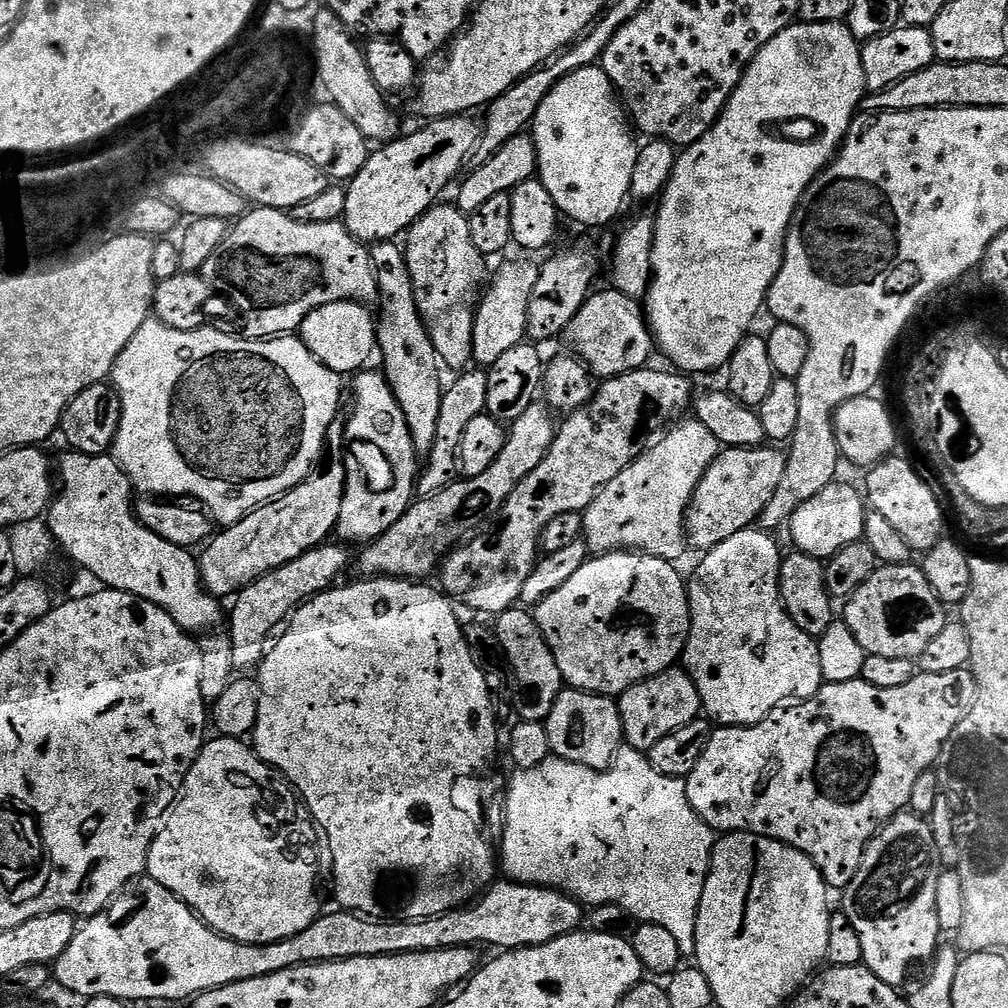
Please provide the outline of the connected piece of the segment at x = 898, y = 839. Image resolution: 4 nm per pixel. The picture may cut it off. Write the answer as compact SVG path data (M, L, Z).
M911 810L893 816L879 832L873 836L864 852L862 866L847 888L843 889L842 910L850 918L850 926L858 930L862 941L862 964L882 982L900 986L911 964L931 961L941 947L942 933L938 922L938 878L942 871L940 856L934 846L932 825L923 815Z

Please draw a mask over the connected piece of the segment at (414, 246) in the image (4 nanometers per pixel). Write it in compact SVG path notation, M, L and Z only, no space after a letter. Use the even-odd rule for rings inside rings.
M444 203L429 208L408 229L406 255L417 308L427 325L439 363L445 369L464 370L473 363L472 323L476 317L478 297L485 283L486 257L478 250L478 246L474 246L474 238L470 238L469 217L451 203Z

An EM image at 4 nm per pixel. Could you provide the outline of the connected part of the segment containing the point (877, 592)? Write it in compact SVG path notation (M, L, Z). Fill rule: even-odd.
M915 563L907 564L886 564L877 567L875 574L866 578L862 586L852 596L849 596L843 605L844 613L842 619L845 624L854 630L854 638L862 642L865 653L869 656L881 656L882 658L919 658L922 650L930 646L932 639L942 631L946 622L946 606L934 594L930 582L926 582L926 574L923 567Z

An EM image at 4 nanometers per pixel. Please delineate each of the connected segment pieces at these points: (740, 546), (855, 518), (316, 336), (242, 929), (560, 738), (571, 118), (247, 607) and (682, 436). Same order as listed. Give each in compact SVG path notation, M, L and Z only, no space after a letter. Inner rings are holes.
M756 526L743 528L734 538L726 538L726 542L718 542L718 546L707 549L701 555L704 557L700 565L692 572L692 580L690 576L686 584L689 622L682 668L698 690L700 707L707 719L720 726L762 722L762 718L793 698L809 700L825 683L818 662L817 637L806 634L806 630L798 630L780 600L782 551L772 536L775 535Z
M835 480L825 490L820 490L808 502L804 502L792 515L788 531L794 542L793 547L807 556L829 560L838 550L863 539L867 513L863 493L842 480Z
M354 300L330 302L314 310L300 323L298 335L312 351L314 358L341 374L359 373L367 365L364 363L371 358L372 352L374 356L377 351L377 321L374 319L373 309L357 304Z
M209 739L201 748L200 755L197 756L188 776L184 779L184 787L180 789L179 797L172 811L168 813L165 819L164 829L153 838L148 851L147 875L151 876L154 882L166 886L166 890L173 892L179 900L186 902L189 908L204 923L209 924L214 931L221 932L232 940L237 940L243 944L273 944L279 940L290 938L294 934L302 934L302 930L306 930L306 926L313 924L322 914L320 888L316 885L316 875L320 872L319 866L316 865L320 860L319 854L316 853L317 825L309 816L307 806L304 805L303 800L298 798L297 793L290 787L284 775L265 764L243 739L215 739Z
M561 692L550 710L546 725L551 755L587 768L610 767L624 740L624 727L620 721L617 701L594 692Z
M603 67L574 70L558 81L546 98L542 98L542 106L538 106L538 114L530 125L530 135L536 143L538 178L546 190L550 190L550 198L554 198L556 207L567 219L569 216L588 228L600 228L623 210L624 203L629 203L630 178L634 178L638 151L632 132L634 128L626 109Z
M325 542L312 548L293 562L288 562L286 566L278 567L263 575L262 578L256 579L254 583L236 594L232 602L234 604L228 620L228 629L226 629L228 640L232 643L233 669L255 669L264 659L270 637L292 612L315 594L335 585L337 581L335 579L345 570L350 558L347 552L349 549L345 545L332 543Z
M695 418L685 419L677 423L660 439L653 448L642 453L634 463L626 466L614 482L610 482L590 502L590 506L582 514L584 517L584 531L582 539L588 545L589 553L603 554L605 552L619 552L621 550L635 550L641 554L657 556L663 560L679 561L679 556L686 548L686 517L688 508L692 504L692 496L698 490L698 482L706 474L706 470L720 455L722 445Z

